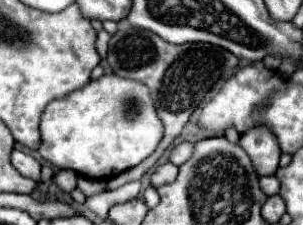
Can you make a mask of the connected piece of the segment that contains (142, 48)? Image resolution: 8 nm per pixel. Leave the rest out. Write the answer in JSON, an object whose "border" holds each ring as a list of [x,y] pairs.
{"border":[[[123,27],[109,41],[107,63],[115,75],[125,77],[125,79],[135,79],[135,81],[143,83],[145,87],[149,87],[155,111],[165,127],[165,135],[163,135],[161,143],[157,145],[155,153],[141,164],[108,180],[108,189],[113,190],[127,182],[140,180],[149,169],[155,166],[155,161],[173,143],[173,139],[181,133],[181,129],[189,121],[191,113],[195,111],[197,95],[201,95],[199,91],[203,89],[203,97],[205,97],[217,81],[221,81],[227,73],[233,73],[237,69],[239,57],[235,57],[233,53],[229,53],[217,45],[209,45],[209,43],[169,45],[167,41],[163,41],[159,35],[155,35],[151,31],[137,29],[137,27]]]}

